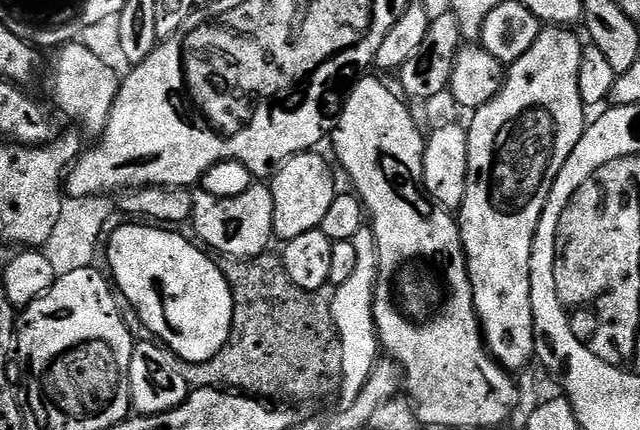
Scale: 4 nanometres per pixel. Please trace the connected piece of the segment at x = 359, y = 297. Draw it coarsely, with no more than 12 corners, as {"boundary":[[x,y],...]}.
{"boundary":[[371,228],[357,267],[329,297],[341,343],[341,393],[355,398],[381,360],[373,319],[379,268]]}

